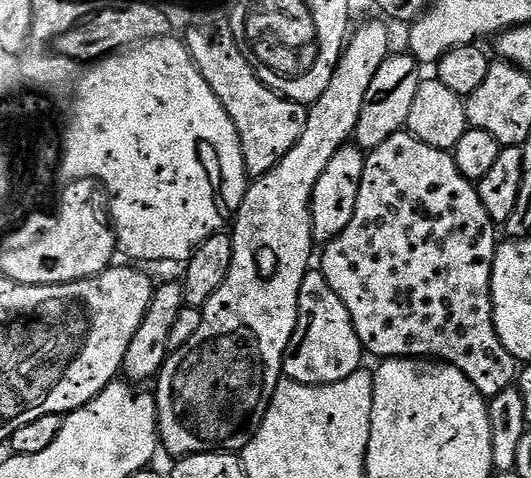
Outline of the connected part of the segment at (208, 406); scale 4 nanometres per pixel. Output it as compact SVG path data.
M380 19L369 20L361 29L354 31L348 37L345 50L341 54L341 60L335 66L331 82L327 86L327 90L323 90L323 94L314 102L308 105L307 126L303 130L303 134L299 138L299 142L295 142L295 146L291 146L291 150L287 150L287 154L283 154L283 158L277 165L269 171L265 176L258 176L245 189L245 197L239 206L237 215L231 224L231 235L233 237L233 257L231 258L231 270L227 274L227 278L223 282L223 286L219 286L219 290L215 290L215 294L211 294L211 298L205 303L201 313L201 325L199 330L195 330L195 334L191 338L191 342L187 342L187 346L170 351L169 357L165 360L159 375L156 377L155 395L157 398L157 422L160 432L160 447L167 450L173 455L173 458L183 456L193 456L197 452L208 452L210 450L220 450L230 454L240 453L246 446L247 442L251 442L251 438L255 434L255 430L259 430L259 426L263 422L263 418L269 409L271 398L275 394L277 385L283 379L283 369L285 367L285 351L289 345L291 334L295 334L295 326L297 325L297 311L299 310L299 290L305 275L311 270L309 259L313 256L313 247L315 241L313 239L313 219L311 218L311 206L313 205L313 191L315 190L315 182L319 182L319 174L323 174L323 170L327 170L327 162L331 162L331 158L335 158L335 154L345 144L350 143L351 137L356 133L357 123L359 122L359 114L363 110L363 98L367 98L367 90L371 86L371 78L375 78L379 66L383 66L383 62L390 56L391 48L389 48L389 28L388 23L382 22Z

